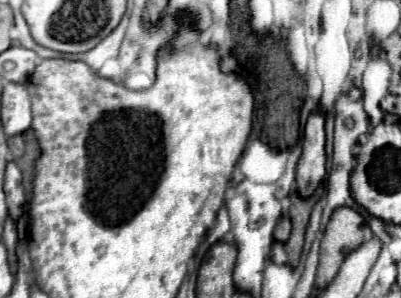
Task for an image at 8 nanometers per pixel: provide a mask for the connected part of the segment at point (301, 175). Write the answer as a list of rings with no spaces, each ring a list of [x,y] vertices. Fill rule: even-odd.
[[[312,111],[306,129],[304,129],[304,143],[302,143],[302,157],[296,169],[296,183],[298,195],[308,197],[318,187],[322,177],[326,175],[326,133],[324,133],[324,113]]]

